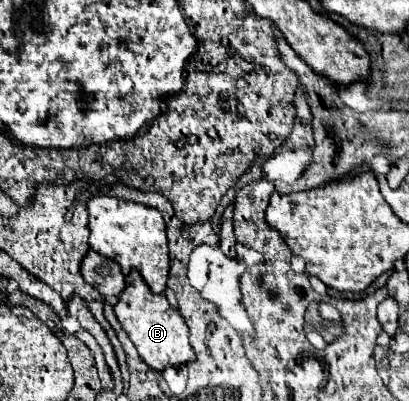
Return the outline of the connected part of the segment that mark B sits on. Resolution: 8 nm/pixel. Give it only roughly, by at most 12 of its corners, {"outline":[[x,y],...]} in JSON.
{"outline":[[138,271],[114,315],[154,371],[194,359],[188,327]]}

